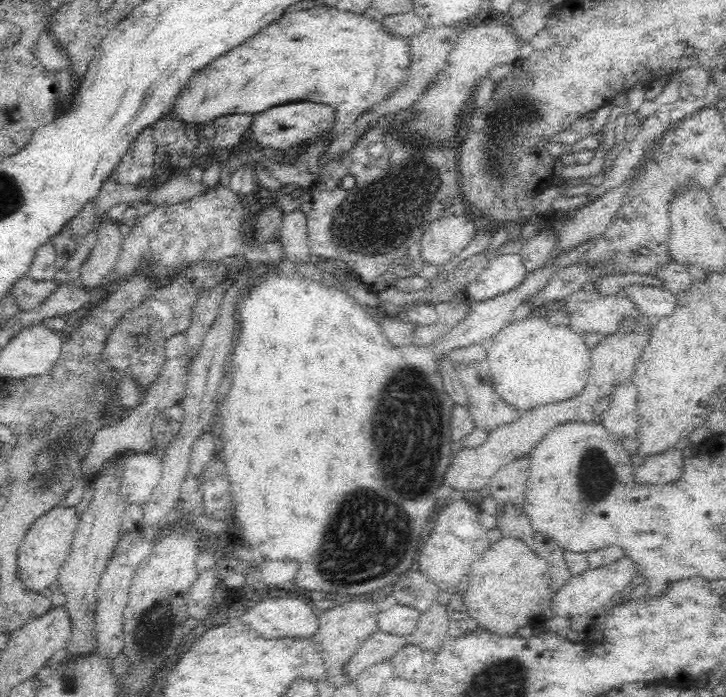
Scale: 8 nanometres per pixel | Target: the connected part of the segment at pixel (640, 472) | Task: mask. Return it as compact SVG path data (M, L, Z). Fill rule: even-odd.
M671 448L636 462L634 481L641 484L669 485L683 477L685 458L681 450Z

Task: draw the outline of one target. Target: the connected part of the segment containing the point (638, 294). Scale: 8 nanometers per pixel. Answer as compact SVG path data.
M633 284L622 287L622 293L626 293L634 303L638 313L646 319L649 316L668 316L676 306L676 293L664 287Z

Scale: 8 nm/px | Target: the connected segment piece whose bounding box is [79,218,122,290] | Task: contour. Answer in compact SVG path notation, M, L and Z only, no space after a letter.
M102 219L96 230L97 240L79 270L80 284L86 290L98 288L102 280L115 268L121 252L121 230L115 221Z

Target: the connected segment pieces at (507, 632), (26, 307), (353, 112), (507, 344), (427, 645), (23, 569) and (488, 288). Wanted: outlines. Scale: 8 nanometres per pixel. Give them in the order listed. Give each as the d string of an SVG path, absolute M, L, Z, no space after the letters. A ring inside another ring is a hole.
M503 536L500 540L491 543L482 554L479 554L476 558L475 562L472 562L470 566L470 579L469 587L463 593L464 604L466 605L466 610L469 614L470 624L473 628L478 628L480 626L480 630L486 629L498 636L515 636L518 635L518 628L522 628L522 626L531 626L532 624L540 624L540 622L545 622L549 618L554 616L552 609L550 609L550 604L552 604L552 594L551 590L551 576L550 576L550 568L548 564L544 561L544 559L540 558L529 546L526 546L524 542L518 540L517 538L512 538L511 536Z
M26 276L18 278L14 282L11 293L19 310L26 312L40 306L52 294L52 291L59 286L59 283L55 279L38 282Z
M328 5L288 12L272 22L272 26L266 26L266 30L260 30L260 34L240 44L236 50L222 54L212 64L196 72L178 94L169 116L195 128L198 124L205 125L224 114L255 115L272 106L310 100L336 108L336 132L331 135L337 137L352 126L364 110L382 102L382 98L392 94L396 84L404 80L410 66L408 48L406 38L388 34L382 22L370 20L363 15L337 10Z
M530 316L501 328L484 342L494 392L514 410L532 410L540 404L564 402L580 394L591 369L590 348L580 334Z
M436 603L432 608L422 612L416 628L411 632L409 641L422 650L438 654L447 637L451 620L446 613L446 604Z
M57 505L39 516L27 530L17 552L18 575L26 588L32 592L42 592L58 579L60 568L67 562L74 532L79 521L77 508Z
M519 253L496 255L488 261L478 278L463 291L470 303L490 300L498 294L514 290L528 272Z

